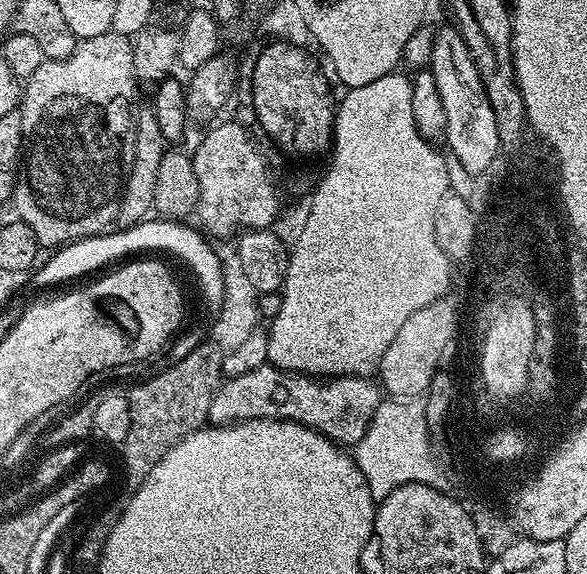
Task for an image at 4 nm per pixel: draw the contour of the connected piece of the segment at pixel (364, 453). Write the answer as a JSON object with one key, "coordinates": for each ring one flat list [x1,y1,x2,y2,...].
{"coordinates":[[381,402,373,419,359,442,354,446,356,466,362,471,370,487,372,500,379,503,390,491,406,483,436,485,441,477,432,469,428,459,427,442,430,440,428,419,420,417,420,409,401,404,386,405]]}

